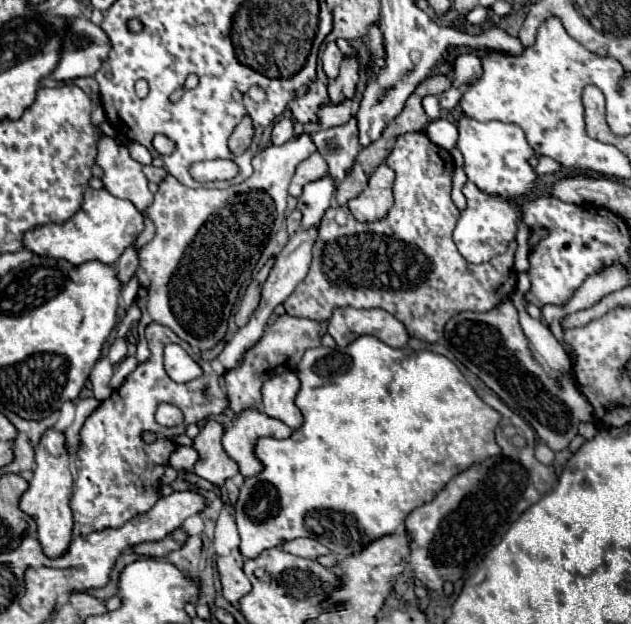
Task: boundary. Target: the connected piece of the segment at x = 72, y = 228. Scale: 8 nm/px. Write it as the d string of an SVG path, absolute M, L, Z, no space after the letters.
M88 188L84 194L82 208L64 224L46 224L42 228L34 228L26 232L24 246L38 256L64 258L74 266L80 266L88 260L100 260L104 264L114 264L120 254L134 244L136 236L144 230L142 214L130 204L130 200L122 200L112 196L106 188L94 190Z

